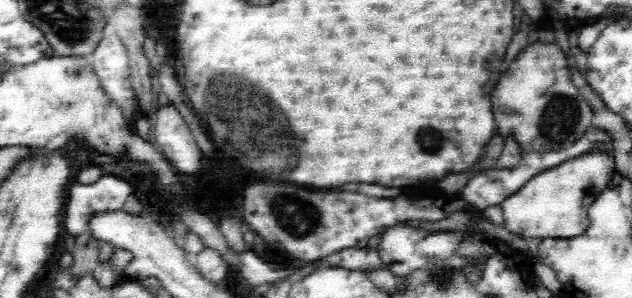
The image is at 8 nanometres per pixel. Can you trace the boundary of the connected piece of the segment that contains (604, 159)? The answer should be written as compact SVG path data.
M602 149L577 156L557 167L540 172L517 193L500 203L502 226L523 239L571 239L587 231L588 209L598 195L611 183L616 171L614 157Z

